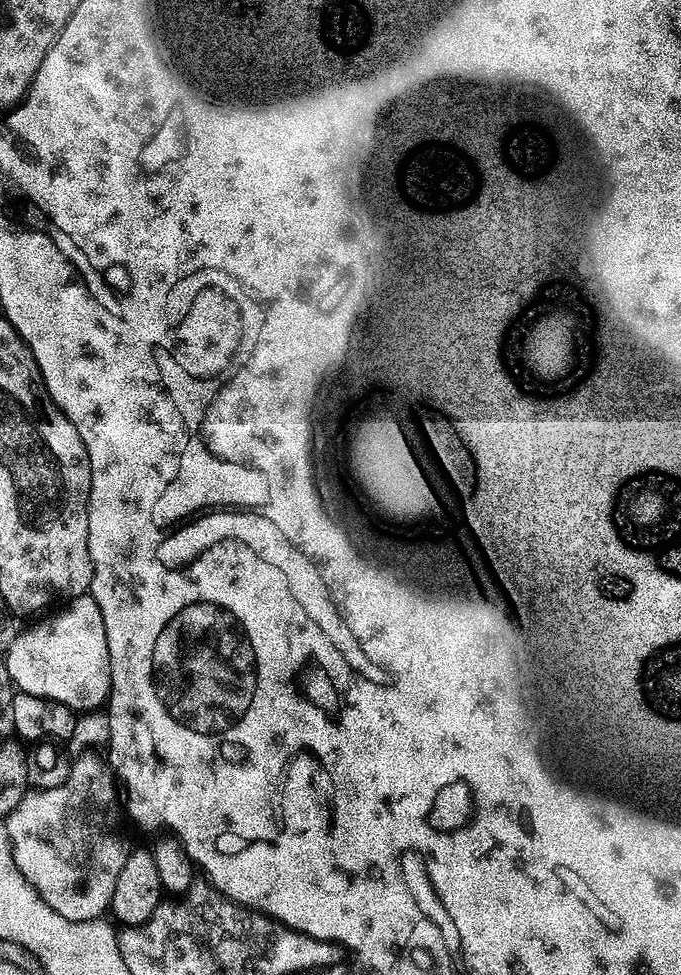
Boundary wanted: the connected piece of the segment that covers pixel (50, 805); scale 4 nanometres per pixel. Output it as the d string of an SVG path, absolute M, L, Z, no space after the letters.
M79 755L62 786L28 791L6 821L12 857L26 882L50 910L74 922L99 920L111 909L114 886L128 857L116 833L118 781L111 767L94 755Z

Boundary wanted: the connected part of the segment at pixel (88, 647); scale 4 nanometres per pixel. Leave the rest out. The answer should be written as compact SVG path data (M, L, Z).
M90 594L77 596L67 606L61 607L57 616L40 620L33 628L17 631L14 642L8 647L6 663L13 685L19 691L50 699L72 709L76 714L92 714L108 703L112 689L110 682L110 654L106 642L106 622L102 622L102 610Z

